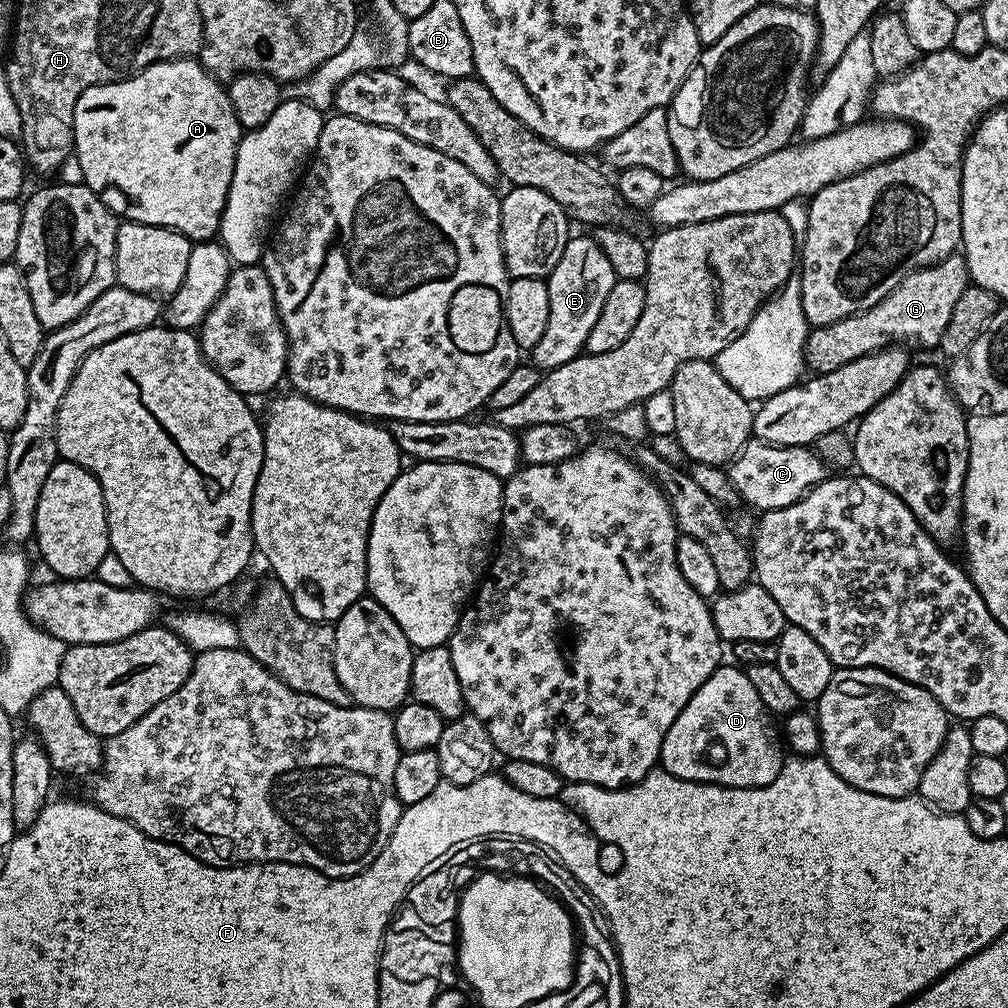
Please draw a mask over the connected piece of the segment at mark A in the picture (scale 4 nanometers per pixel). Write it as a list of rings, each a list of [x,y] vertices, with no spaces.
[[[181,58],[179,60],[163,60],[137,72],[127,80],[117,80],[115,84],[95,84],[90,86],[78,98],[74,106],[74,158],[78,166],[82,166],[82,178],[88,188],[97,194],[103,193],[103,188],[117,188],[132,199],[132,209],[127,219],[138,224],[149,224],[159,228],[173,228],[181,232],[193,242],[208,242],[219,233],[220,219],[226,206],[226,198],[230,190],[230,182],[234,174],[236,151],[240,145],[242,129],[235,117],[234,106],[228,97],[228,89],[215,76],[204,69],[204,65],[196,58]]]

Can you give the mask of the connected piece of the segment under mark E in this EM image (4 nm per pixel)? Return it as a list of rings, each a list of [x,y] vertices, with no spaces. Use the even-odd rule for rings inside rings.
[[[573,235],[562,250],[562,258],[558,258],[558,266],[554,266],[546,279],[550,294],[550,322],[546,322],[542,338],[538,338],[538,346],[530,350],[531,363],[541,370],[562,366],[585,351],[590,330],[594,330],[594,322],[598,322],[606,306],[606,297],[618,277],[614,274],[614,266],[610,266],[606,254],[591,235]]]

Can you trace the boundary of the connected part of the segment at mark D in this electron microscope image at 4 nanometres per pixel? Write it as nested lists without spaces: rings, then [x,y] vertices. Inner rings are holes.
[[[735,667],[716,668],[714,674],[710,674],[702,686],[698,686],[694,698],[686,702],[682,714],[674,718],[674,726],[666,730],[658,764],[665,772],[674,774],[674,778],[727,788],[764,788],[778,778],[786,759],[786,748],[777,721],[762,698],[758,698],[758,690],[754,690],[747,671],[743,667]]]

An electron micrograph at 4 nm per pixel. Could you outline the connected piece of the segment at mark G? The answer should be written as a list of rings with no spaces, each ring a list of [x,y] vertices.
[[[953,254],[928,268],[918,268],[902,282],[882,302],[878,302],[870,310],[859,312],[856,316],[847,316],[833,324],[822,324],[813,327],[808,333],[808,341],[804,343],[804,363],[812,374],[838,370],[838,366],[846,366],[846,362],[854,362],[854,358],[862,358],[871,352],[883,352],[884,349],[908,344],[921,344],[924,348],[935,349],[940,343],[942,334],[946,334],[946,326],[950,326],[950,314],[954,314],[954,306],[958,306],[958,298],[962,298],[965,288],[969,287],[968,267],[963,255]]]

